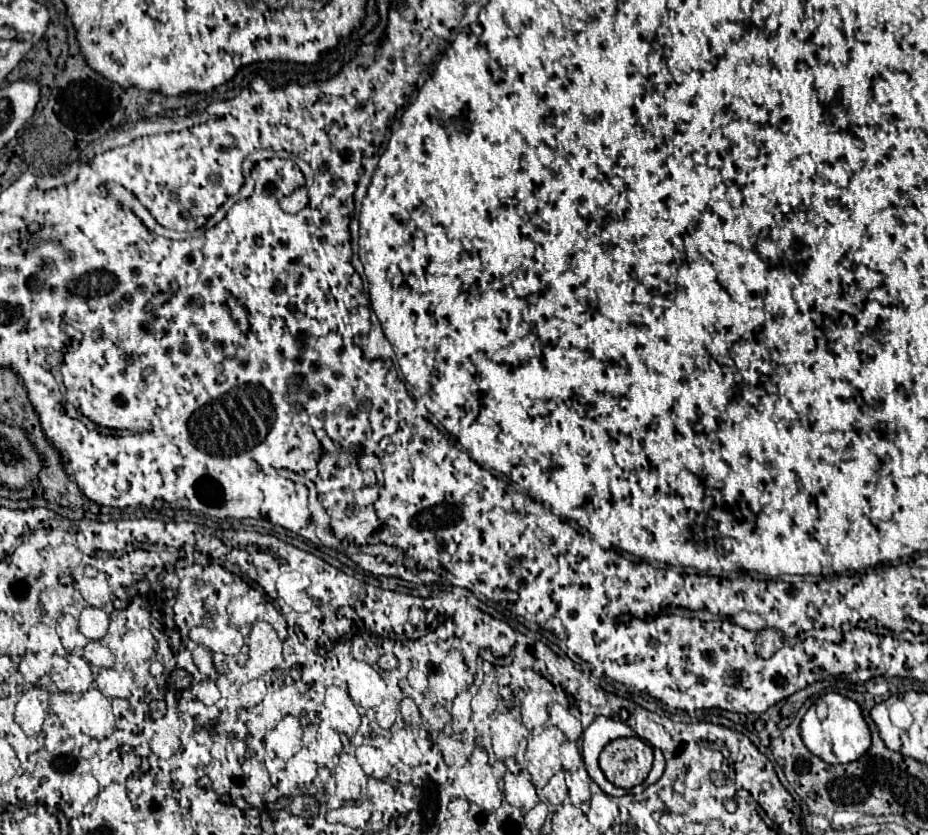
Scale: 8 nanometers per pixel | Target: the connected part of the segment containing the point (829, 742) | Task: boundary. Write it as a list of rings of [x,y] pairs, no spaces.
[[[826,694],[824,702],[828,704],[828,716],[818,720],[814,708],[810,708],[800,722],[800,736],[804,746],[826,764],[848,764],[858,760],[870,748],[870,730],[862,718],[860,706],[840,694]]]

